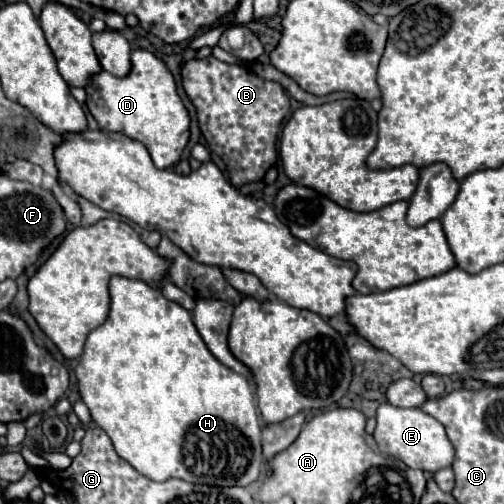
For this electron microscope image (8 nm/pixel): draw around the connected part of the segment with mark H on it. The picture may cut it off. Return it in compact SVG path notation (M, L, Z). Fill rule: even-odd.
M112 277L110 281L110 315L108 319L96 327L88 339L84 353L80 357L80 363L76 367L76 377L78 377L78 389L82 395L82 401L92 413L94 423L108 433L108 437L114 443L116 453L126 459L140 475L152 479L152 481L166 481L166 479L182 479L188 483L206 483L206 485L216 485L216 487L246 487L258 481L260 471L262 471L262 447L258 441L258 411L254 403L254 393L248 383L248 379L228 367L224 367L206 347L202 341L192 315L178 303L168 301L158 289L152 289L144 281L134 281L134 279L124 279L124 277Z

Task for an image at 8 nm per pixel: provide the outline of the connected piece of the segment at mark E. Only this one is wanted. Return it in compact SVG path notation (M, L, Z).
M382 403L376 413L376 431L374 439L378 449L394 459L404 461L412 469L436 473L442 467L450 467L454 461L454 445L450 443L444 427L432 415L426 415L420 409L402 409L390 403Z

